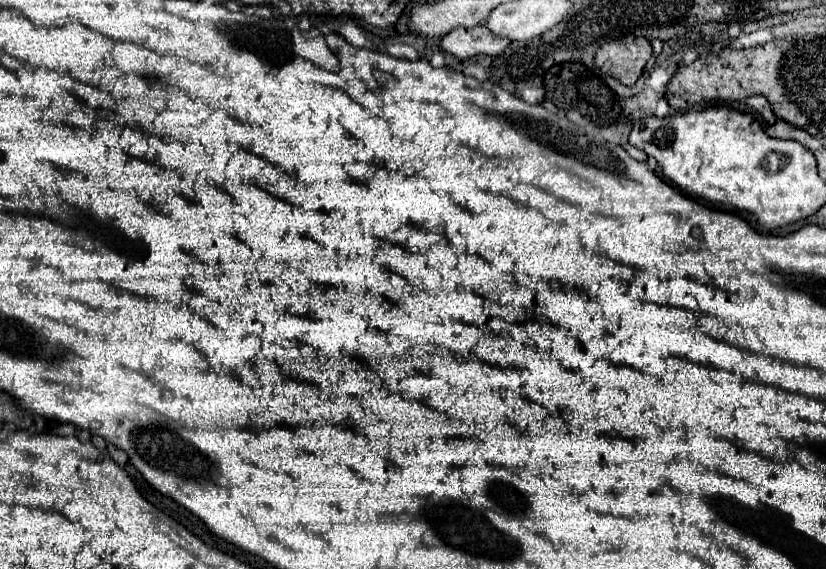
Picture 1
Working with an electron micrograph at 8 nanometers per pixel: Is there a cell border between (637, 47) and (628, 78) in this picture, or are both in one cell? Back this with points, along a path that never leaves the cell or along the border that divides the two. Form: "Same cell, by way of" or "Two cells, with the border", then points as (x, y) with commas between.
Same cell, by way of (630, 66)

